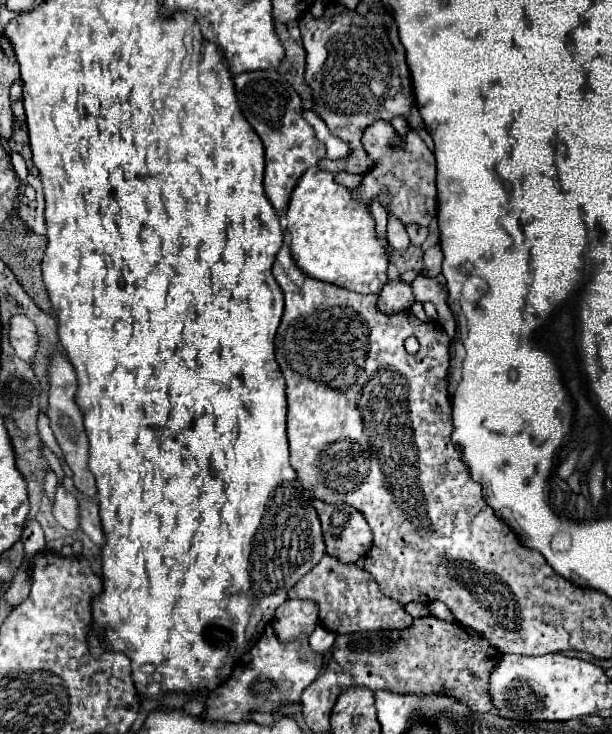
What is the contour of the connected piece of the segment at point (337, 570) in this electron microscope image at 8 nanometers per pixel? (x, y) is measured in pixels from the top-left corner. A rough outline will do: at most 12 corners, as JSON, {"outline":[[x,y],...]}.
{"outline":[[326,555],[290,591],[332,633],[404,629],[372,575]]}

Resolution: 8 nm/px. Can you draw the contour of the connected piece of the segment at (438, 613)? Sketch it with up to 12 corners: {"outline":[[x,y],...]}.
{"outline":[[440,601],[429,603],[431,615],[456,622],[452,613]]}

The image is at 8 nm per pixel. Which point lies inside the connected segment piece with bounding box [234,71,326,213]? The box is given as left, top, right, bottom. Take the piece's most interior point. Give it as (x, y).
(270, 104)

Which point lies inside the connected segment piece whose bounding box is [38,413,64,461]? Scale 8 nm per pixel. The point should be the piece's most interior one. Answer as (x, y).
(46, 433)

